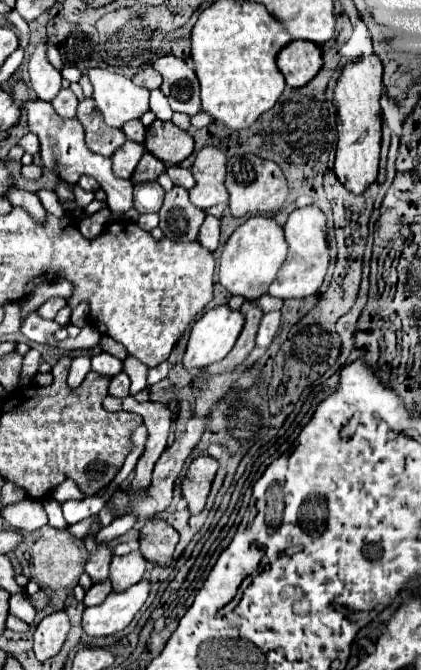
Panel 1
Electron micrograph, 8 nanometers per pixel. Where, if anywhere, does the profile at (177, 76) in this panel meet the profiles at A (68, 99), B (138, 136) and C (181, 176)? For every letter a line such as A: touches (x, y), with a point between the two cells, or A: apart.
A: apart
B: apart
C: apart

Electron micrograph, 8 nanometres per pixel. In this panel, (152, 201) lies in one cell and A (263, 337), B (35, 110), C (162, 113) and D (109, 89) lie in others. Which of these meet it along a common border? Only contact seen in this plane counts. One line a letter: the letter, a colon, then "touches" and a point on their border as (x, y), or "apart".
A: apart
B: touches (132, 194)
C: apart
D: apart

